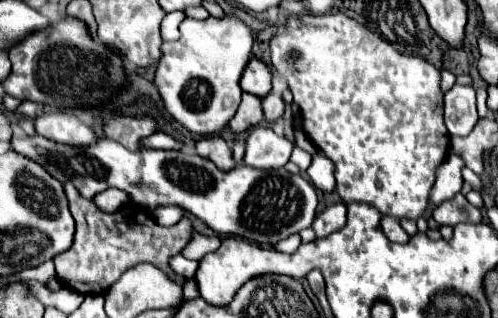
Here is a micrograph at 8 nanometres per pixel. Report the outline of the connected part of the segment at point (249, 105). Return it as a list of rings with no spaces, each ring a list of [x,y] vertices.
[[[243,93],[243,101],[235,113],[235,117],[229,121],[229,127],[233,133],[243,133],[263,121],[263,107],[261,107],[261,97]]]

